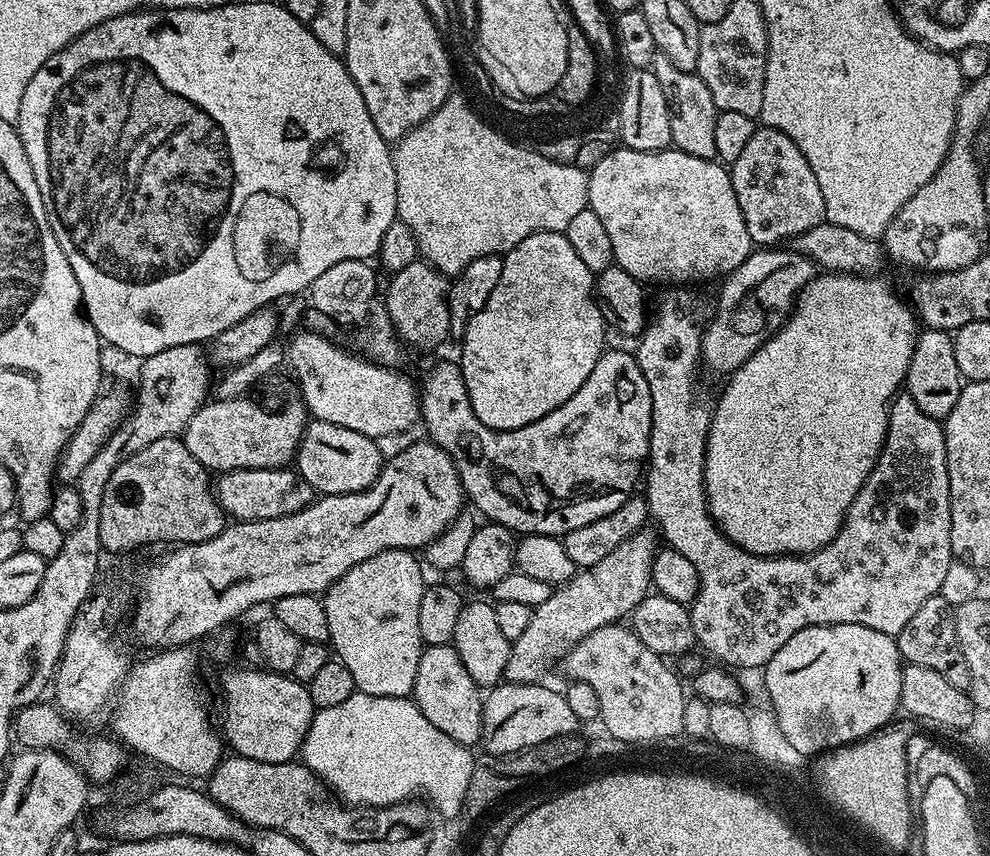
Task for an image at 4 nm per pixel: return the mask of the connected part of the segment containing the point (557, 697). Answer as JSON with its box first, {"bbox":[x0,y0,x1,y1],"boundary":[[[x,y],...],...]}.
{"bbox":[482,682,578,755],"boundary":[[[501,682],[483,697],[482,748],[485,753],[510,755],[524,749],[538,746],[547,739],[559,735],[570,735],[578,728],[570,705],[566,703],[563,691],[555,692],[544,682],[535,684],[510,684]]]}

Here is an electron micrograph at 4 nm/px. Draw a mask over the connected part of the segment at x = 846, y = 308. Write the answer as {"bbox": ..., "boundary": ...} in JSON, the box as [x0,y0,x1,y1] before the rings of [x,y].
{"bbox":[704,274,918,556],"boundary":[[[860,274],[813,276],[812,281],[798,293],[796,303],[783,326],[727,377],[728,385],[721,390],[716,408],[714,404],[711,409],[712,421],[708,427],[704,455],[704,493],[708,499],[708,513],[730,540],[752,556],[803,556],[829,544],[844,524],[844,516],[858,490],[862,490],[870,470],[874,470],[878,462],[888,433],[888,412],[908,378],[910,358],[914,354],[918,335],[918,320],[913,309],[905,301],[904,305],[892,293],[892,288],[886,281],[876,279],[880,278],[865,278]]]}

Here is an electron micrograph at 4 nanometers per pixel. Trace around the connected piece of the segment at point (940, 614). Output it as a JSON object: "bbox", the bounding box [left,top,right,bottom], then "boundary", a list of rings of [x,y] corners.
{"bbox":[894,595,970,689],"boundary":[[[943,595],[932,596],[902,626],[902,630],[894,638],[901,661],[913,664],[914,666],[926,666],[929,670],[938,670],[946,682],[954,682],[954,686],[967,689],[970,682],[970,666],[966,666],[966,658],[962,658],[962,650],[958,646],[958,634],[956,633],[956,618],[953,609],[948,608]]]}

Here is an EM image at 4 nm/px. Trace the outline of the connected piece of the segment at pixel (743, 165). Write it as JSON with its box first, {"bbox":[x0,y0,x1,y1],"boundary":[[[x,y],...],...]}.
{"bbox":[730,127,826,246],"boundary":[[[757,127],[756,132],[750,134],[750,143],[730,165],[730,175],[734,198],[738,198],[738,210],[742,210],[753,245],[780,246],[783,240],[784,243],[791,241],[792,237],[825,223],[826,202],[822,190],[818,190],[818,178],[814,178],[806,154],[802,154],[782,130]]]}

